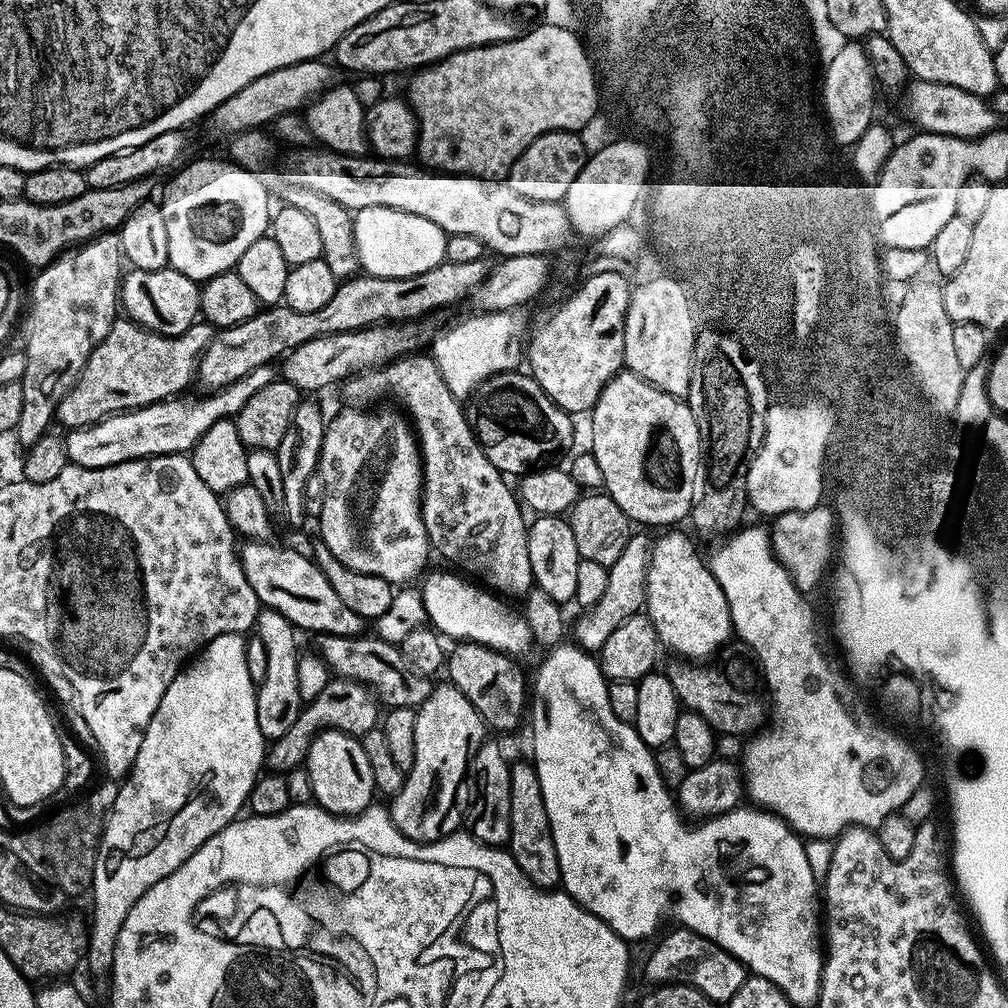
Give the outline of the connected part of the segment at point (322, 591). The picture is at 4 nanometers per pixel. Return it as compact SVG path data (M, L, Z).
M263 540L241 543L238 555L246 582L254 586L254 594L258 594L261 605L282 614L293 628L339 636L359 636L365 631L366 621L334 594L334 586L330 586L326 574L322 574L311 555L303 556L292 548L279 548L276 542Z

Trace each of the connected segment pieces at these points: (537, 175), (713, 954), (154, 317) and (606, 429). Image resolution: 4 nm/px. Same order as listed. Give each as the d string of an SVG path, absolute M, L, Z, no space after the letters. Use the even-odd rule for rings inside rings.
M547 132L530 142L527 150L512 163L506 173L506 183L514 190L514 194L522 194L522 198L534 202L563 201L566 190L570 190L570 182L578 178L584 169L586 151L581 137L575 132Z
M680 926L675 929L652 953L648 956L648 965L644 968L644 976L653 980L653 985L661 984L689 984L697 988L717 1002L727 1002L738 994L742 982L746 979L744 963L734 958L722 946L715 944L710 938L692 932Z
M170 266L162 270L132 268L123 273L118 304L123 315L132 323L163 336L177 336L197 323L200 316L200 290L201 285L197 281L186 278L186 274Z
M621 370L619 374L611 380L602 390L598 402L594 405L590 413L592 419L592 444L590 451L594 458L598 458L598 466L602 469L602 478L604 479L603 491L608 493L618 506L628 516L629 520L640 524L668 524L664 526L676 526L680 519L687 517L692 511L692 499L694 498L694 478L698 478L698 466L700 465L700 435L698 434L698 422L694 422L694 414L690 406L679 396L671 396L638 378L632 372Z

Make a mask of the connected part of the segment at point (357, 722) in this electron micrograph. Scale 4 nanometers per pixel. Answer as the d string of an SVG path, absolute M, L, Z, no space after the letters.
M333 675L326 682L326 690L318 694L318 698L307 701L301 707L298 718L294 718L294 726L282 734L282 738L271 741L266 748L266 768L269 772L287 774L301 767L307 761L308 751L318 733L325 730L345 732L348 736L362 737L370 734L370 730L378 727L382 720L382 705L376 699L375 692L356 680L348 680L345 676Z

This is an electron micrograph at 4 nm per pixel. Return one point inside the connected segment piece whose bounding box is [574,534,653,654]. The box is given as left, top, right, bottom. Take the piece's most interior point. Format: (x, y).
(624, 596)

